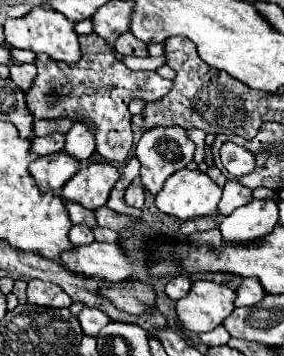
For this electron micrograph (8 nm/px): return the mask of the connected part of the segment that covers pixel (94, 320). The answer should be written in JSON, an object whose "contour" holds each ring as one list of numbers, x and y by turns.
{"contour":[[84,307,78,315,80,323,82,323,82,329,86,335,90,337,98,337,100,329,106,327,110,323,110,319,102,313,102,311,96,311,96,309,90,309,90,307]]}

